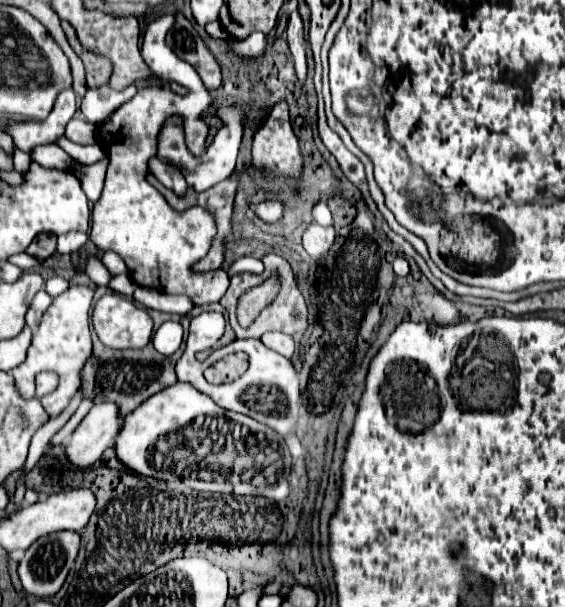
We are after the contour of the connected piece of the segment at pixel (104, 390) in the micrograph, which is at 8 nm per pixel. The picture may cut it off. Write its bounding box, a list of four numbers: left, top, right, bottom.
[82,334,180,416]

